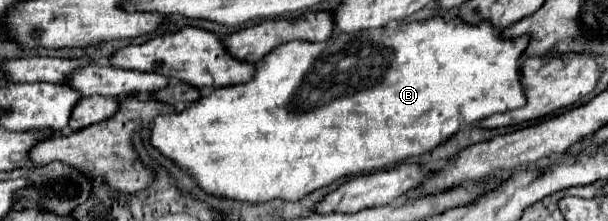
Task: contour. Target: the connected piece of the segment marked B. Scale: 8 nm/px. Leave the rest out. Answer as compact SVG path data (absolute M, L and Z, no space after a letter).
M432 17L426 21L412 21L412 23L398 23L394 27L382 27L382 29L370 29L370 31L360 31L354 35L336 35L334 39L328 39L324 43L306 43L306 41L290 41L282 43L282 47L276 47L262 59L262 63L256 63L254 77L248 83L240 85L228 85L228 87L218 87L212 89L208 95L202 95L198 101L194 101L188 109L180 113L162 113L154 119L152 131L150 131L150 145L160 151L164 157L174 161L204 193L214 195L214 197L224 197L224 199L236 199L236 201L246 201L252 205L258 203L270 203L274 199L282 201L298 201L312 193L314 189L326 187L346 175L360 175L362 171L378 171L386 169L388 165L402 163L410 157L418 157L422 153L432 151L440 143L448 141L452 135L458 133L460 125L464 123L476 123L488 115L494 113L504 113L516 107L522 107L526 103L526 95L522 85L518 83L518 63L522 59L522 53L528 45L526 37L510 39L504 41L498 37L498 29L490 27L490 23L478 23L478 25L468 25L458 19L452 19L450 23L442 21L442 17Z

